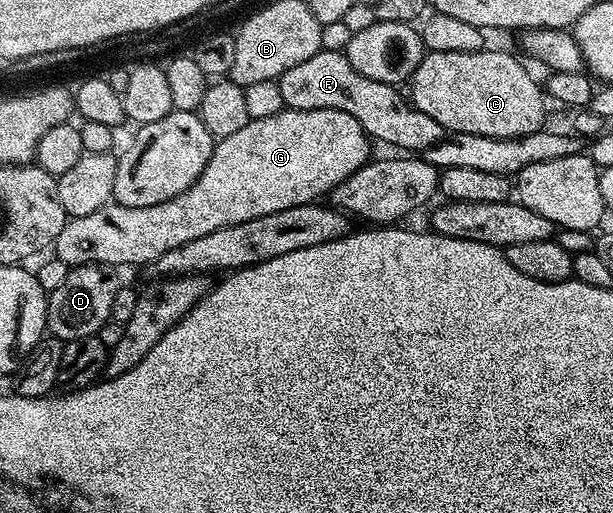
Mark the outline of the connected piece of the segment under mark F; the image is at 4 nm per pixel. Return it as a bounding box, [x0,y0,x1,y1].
[277,49,445,151]

